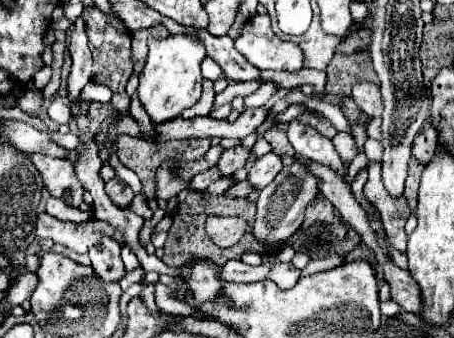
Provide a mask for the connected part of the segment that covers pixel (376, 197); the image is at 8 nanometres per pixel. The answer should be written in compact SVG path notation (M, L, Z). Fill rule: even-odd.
M370 161L368 165L368 181L364 185L364 195L376 205L382 225L390 237L392 247L406 251L406 233L404 233L404 223L410 217L412 209L406 203L406 197L392 197L384 183L382 183L382 173L380 173L380 163Z

